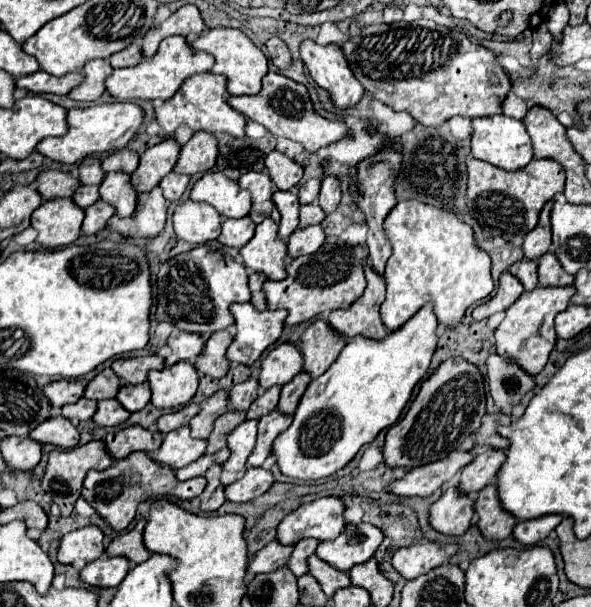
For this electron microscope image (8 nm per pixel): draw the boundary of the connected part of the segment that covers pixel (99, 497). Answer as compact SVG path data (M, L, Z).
M132 452L130 456L118 460L116 464L108 466L106 470L90 470L84 488L82 498L110 524L112 530L122 532L128 528L128 524L136 516L136 508L140 502L148 498L180 498L180 500L192 500L202 494L206 486L206 478L190 478L188 482L178 482L172 468L156 464L148 454L144 452Z

